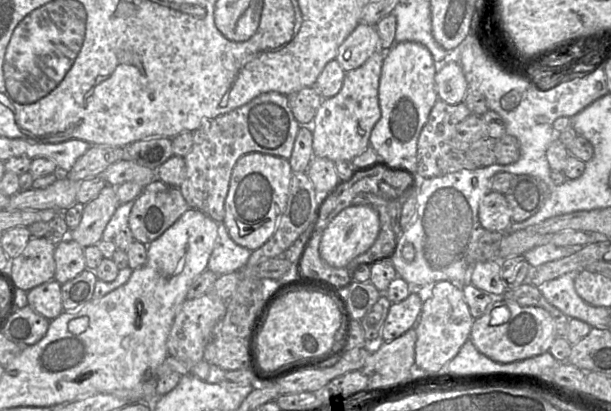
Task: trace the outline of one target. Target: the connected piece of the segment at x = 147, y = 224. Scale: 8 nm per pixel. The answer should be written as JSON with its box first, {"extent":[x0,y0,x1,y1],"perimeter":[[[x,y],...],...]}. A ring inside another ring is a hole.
{"extent":[128,179,188,246],"perimeter":[[[155,179],[145,186],[135,199],[128,227],[134,239],[147,246],[160,237],[188,209],[179,188]]]}

